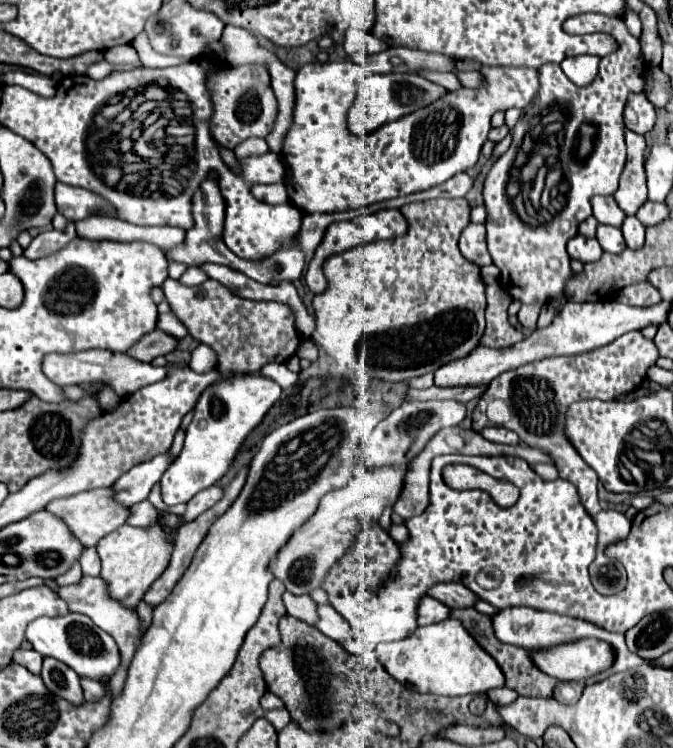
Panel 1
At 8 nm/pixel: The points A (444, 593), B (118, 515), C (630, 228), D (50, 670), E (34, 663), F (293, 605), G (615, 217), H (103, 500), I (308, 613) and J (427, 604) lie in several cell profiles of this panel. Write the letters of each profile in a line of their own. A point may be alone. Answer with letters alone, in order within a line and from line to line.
A
B H
C
D
E
F I
G
J

